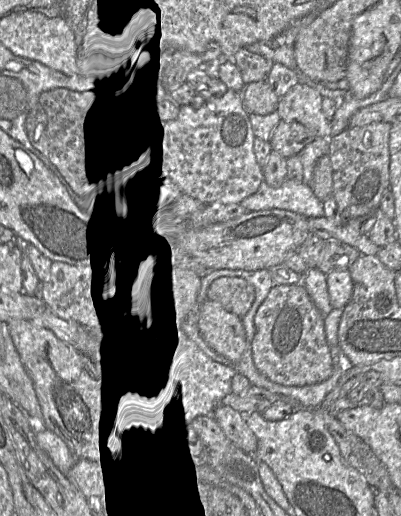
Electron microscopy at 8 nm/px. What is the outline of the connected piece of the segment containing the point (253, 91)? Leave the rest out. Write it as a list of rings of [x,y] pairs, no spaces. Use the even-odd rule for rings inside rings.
[[[267,81],[247,84],[241,92],[241,98],[248,114],[260,115],[277,111],[280,100]]]

